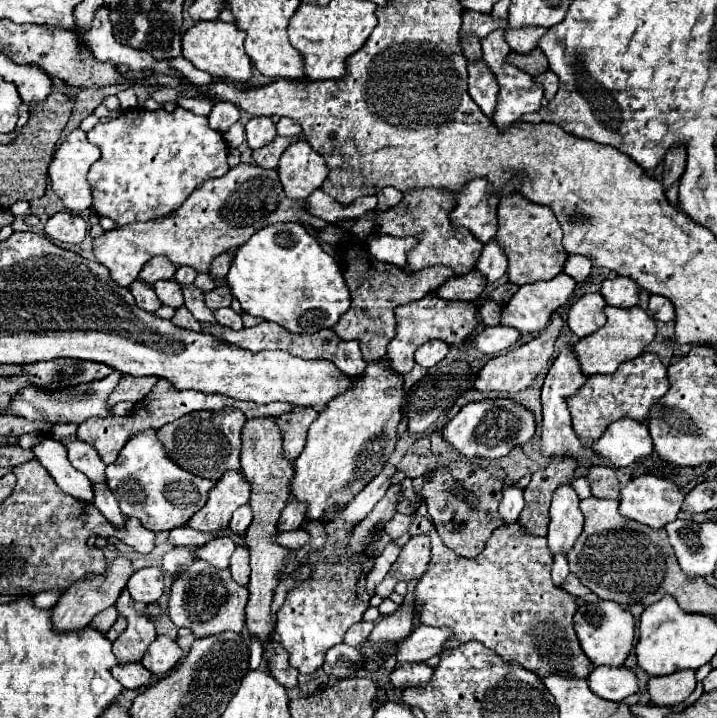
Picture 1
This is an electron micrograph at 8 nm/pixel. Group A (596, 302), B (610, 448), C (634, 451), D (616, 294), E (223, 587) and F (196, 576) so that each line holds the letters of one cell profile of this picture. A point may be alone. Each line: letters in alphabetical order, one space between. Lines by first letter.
A
B C
D
E F

